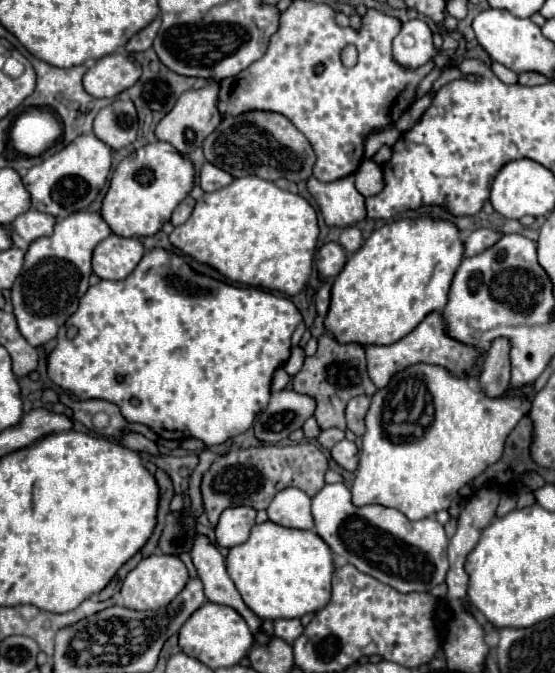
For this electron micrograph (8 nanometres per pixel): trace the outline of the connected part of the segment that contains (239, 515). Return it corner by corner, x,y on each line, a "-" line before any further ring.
250,507
226,509
216,527
216,543
226,549
232,549
232,547
244,543
250,535
250,529
254,523
256,523
254,509
250,509

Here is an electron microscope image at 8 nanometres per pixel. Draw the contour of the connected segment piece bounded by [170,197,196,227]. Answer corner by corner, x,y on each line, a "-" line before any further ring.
186,197
176,209
174,209
174,213
172,213
172,219
170,219
170,223
176,227
176,225
182,225
188,217
190,217
190,213
192,213
192,209
194,209
194,199
192,197

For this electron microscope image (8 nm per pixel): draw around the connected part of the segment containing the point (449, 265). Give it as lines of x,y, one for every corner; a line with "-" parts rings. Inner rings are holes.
428,215
416,219
398,219
376,229
366,243
350,255
342,273
332,287
330,311
326,315
326,329
338,337
338,341
354,341
362,345
390,345
402,339
414,325
418,325
428,313
442,311
448,301
448,291
458,265
464,259
464,243
460,229
450,221
432,219

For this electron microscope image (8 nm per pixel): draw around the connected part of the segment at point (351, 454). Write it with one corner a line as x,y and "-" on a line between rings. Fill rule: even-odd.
344,439
344,441
336,443
330,453
340,467
344,467
348,471
356,471
356,467
358,467
358,447
356,447
356,443

